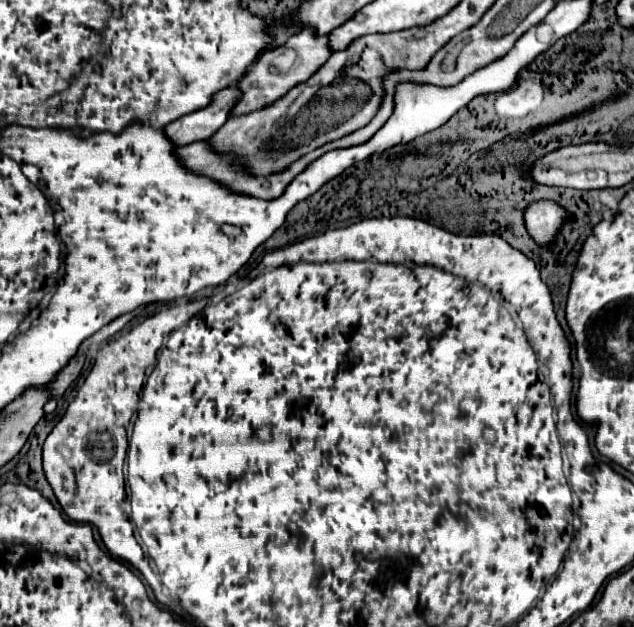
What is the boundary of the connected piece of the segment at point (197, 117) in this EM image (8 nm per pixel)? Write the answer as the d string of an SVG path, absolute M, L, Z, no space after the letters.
M226 87L220 93L216 93L214 101L208 107L190 113L188 117L180 117L172 121L170 125L166 125L164 133L168 135L170 141L174 141L174 147L206 141L216 133L216 129L220 129L226 123L228 113L238 101L238 97L240 91L236 87Z

